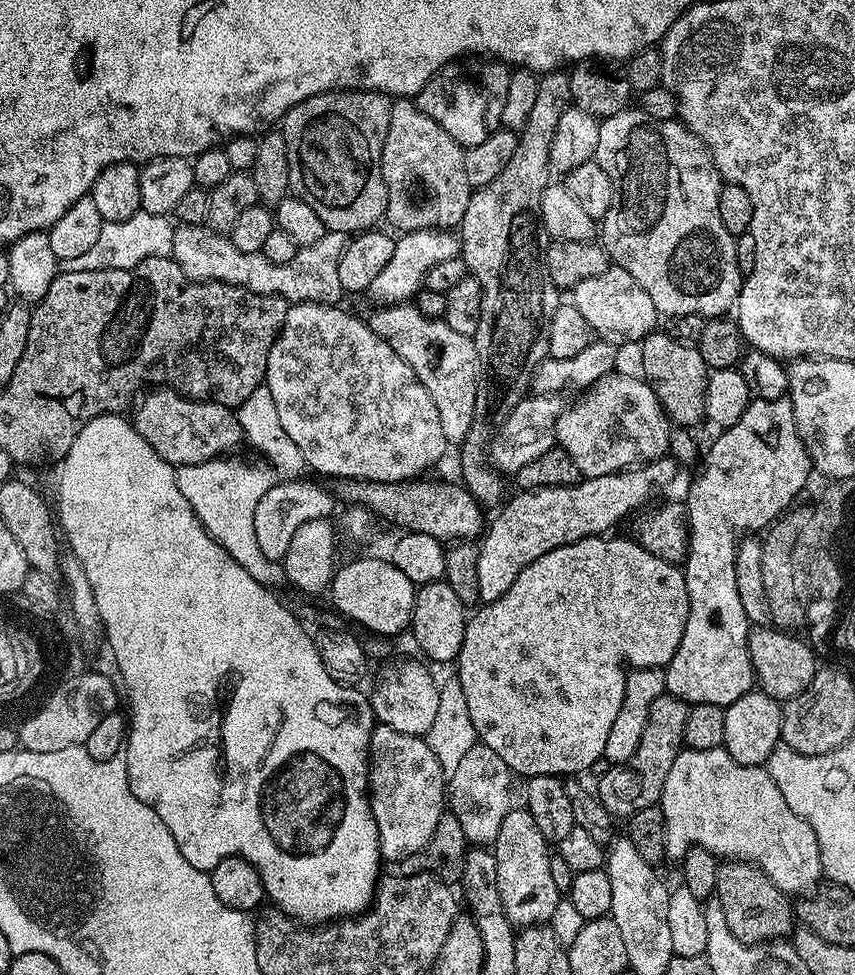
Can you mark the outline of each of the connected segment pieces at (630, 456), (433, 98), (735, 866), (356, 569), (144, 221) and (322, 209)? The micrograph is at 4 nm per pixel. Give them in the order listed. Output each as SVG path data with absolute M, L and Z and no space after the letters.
M620 370L602 377L591 388L583 393L584 400L569 407L556 423L556 443L574 458L574 466L578 466L581 477L605 476L615 472L623 472L625 468L634 468L649 460L656 460L668 452L670 421L664 415L656 391L647 380L636 376L623 376Z
M457 58L451 64L445 64L424 83L424 89L415 96L414 103L422 110L422 114L434 118L434 122L438 122L438 126L442 126L442 130L446 130L446 134L450 134L450 138L454 138L461 148L478 146L478 142L486 142L486 138L490 138L490 134L501 127L502 105L506 103L506 89L510 87L511 77L509 65L501 61L491 58Z
M745 860L721 863L714 896L722 906L722 914L726 914L730 934L742 942L767 944L769 940L785 939L793 931L794 904L789 893L774 886L768 875L755 864L747 864Z
M364 556L361 560L352 560L349 564L341 563L339 567L337 567L330 585L330 597L332 596L332 603L330 604L345 621L351 622L351 620L353 620L354 623L361 624L362 627L369 628L370 631L377 632L380 636L396 636L403 628L405 631L412 623L412 611L414 610L414 602L416 601L416 590L417 585L412 584L410 578L406 578L406 574L402 574L402 570L398 570L398 566L392 564L391 559L384 558L384 560L375 560L372 556Z
M138 211L122 222L106 222L98 234L98 239L94 241L94 246L90 246L90 250L86 250L86 254L81 254L78 258L63 261L62 268L65 272L133 268L138 266L138 262L151 256L171 256L175 233L176 228L168 216Z
M333 90L323 92L317 96L306 98L302 102L298 102L298 106L294 106L284 116L282 121L282 131L284 133L284 141L288 147L288 165L290 166L290 192L291 195L297 196L302 202L306 202L306 206L310 206L314 210L314 214L318 214L318 218L322 218L325 229L330 232L347 232L349 234L359 234L377 227L379 220L385 219L388 210L388 191L386 190L386 182L382 178L382 170L380 169L380 159L382 158L382 146L386 142L386 134L390 130L390 110L394 103L393 97L387 96L384 92L365 92L363 90Z

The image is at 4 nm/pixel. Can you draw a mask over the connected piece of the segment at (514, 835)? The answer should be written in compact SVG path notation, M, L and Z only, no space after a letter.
M527 807L509 808L506 818L502 818L502 827L498 829L494 851L498 862L498 894L502 894L502 906L506 906L506 914L513 926L529 928L532 924L549 923L562 899L550 874L552 856L548 848L549 840L542 830L538 830L538 822L534 822Z

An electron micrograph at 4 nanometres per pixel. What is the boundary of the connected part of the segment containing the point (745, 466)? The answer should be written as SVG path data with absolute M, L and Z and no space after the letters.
M781 398L779 400L757 400L753 399L749 403L748 409L742 414L742 418L738 418L738 422L734 422L734 426L723 429L719 433L720 437L713 442L708 448L708 457L699 465L700 473L692 480L692 485L688 488L688 500L686 499L686 507L688 510L688 555L682 565L682 571L686 578L686 590L690 598L690 614L686 618L686 630L682 634L682 642L678 646L678 650L674 654L674 658L666 665L664 674L664 687L667 695L677 696L679 700L685 700L688 705L709 704L710 706L718 706L725 709L729 704L738 702L738 698L742 698L746 693L753 691L754 673L752 671L752 662L750 658L750 650L748 649L748 629L750 627L746 618L746 610L742 610L742 602L738 599L738 585L734 578L734 562L736 561L736 545L741 539L742 534L747 528L767 529L777 518L784 515L797 503L796 495L803 490L808 484L808 479L814 476L814 465L812 458L809 456L804 440L798 434L798 426L794 418L794 410L792 409L791 399Z

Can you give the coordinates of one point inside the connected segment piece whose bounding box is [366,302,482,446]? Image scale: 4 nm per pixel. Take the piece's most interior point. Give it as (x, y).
(445, 362)

